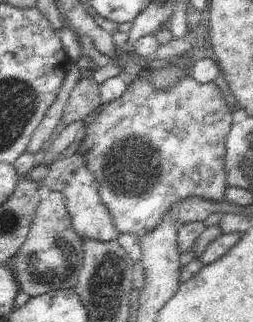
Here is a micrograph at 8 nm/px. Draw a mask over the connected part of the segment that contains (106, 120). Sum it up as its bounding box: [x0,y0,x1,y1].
[77,64,233,239]

